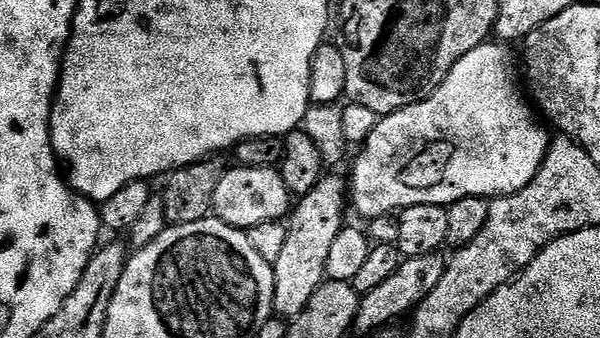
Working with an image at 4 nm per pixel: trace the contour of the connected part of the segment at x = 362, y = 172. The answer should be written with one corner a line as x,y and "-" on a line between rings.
487,42
476,46
476,50
472,50
472,54
464,54
464,58
460,58
460,62
456,62
456,66
452,66
448,78
444,78
444,82
429,98
399,112
393,112
391,116
383,116
379,119
376,130
372,130
372,134
367,138
366,143
361,145
362,157
355,162
354,173
348,176
348,196
352,201
353,211
355,208
360,215
374,220
377,216
386,216
389,212
394,211
394,213
397,213
401,209
411,208
412,206
424,206
425,204
449,206
460,198
468,198
469,196
485,196
487,198
510,196
514,192
524,190
524,186
528,186
528,182
532,182
532,178
536,178
536,174
546,157
546,150
550,146
551,137
546,136
545,130
538,125
539,117
536,115
535,109
528,103
524,92
524,97
522,97
522,92
518,89
520,76
519,73
518,76
514,73
514,60
510,57
510,52
506,48
509,47
502,42

